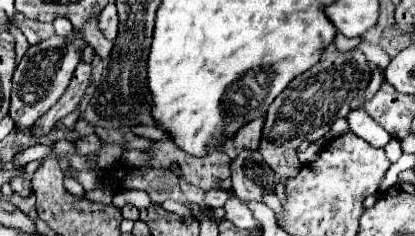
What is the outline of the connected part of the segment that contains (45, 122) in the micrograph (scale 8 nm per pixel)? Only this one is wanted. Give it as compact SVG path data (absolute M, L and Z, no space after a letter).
M79 63L67 91L63 93L63 97L43 117L39 117L35 121L35 133L37 135L49 133L59 119L73 113L79 107L79 103L81 103L81 99L85 95L85 89L89 85L89 77L91 77L91 65L89 63Z

